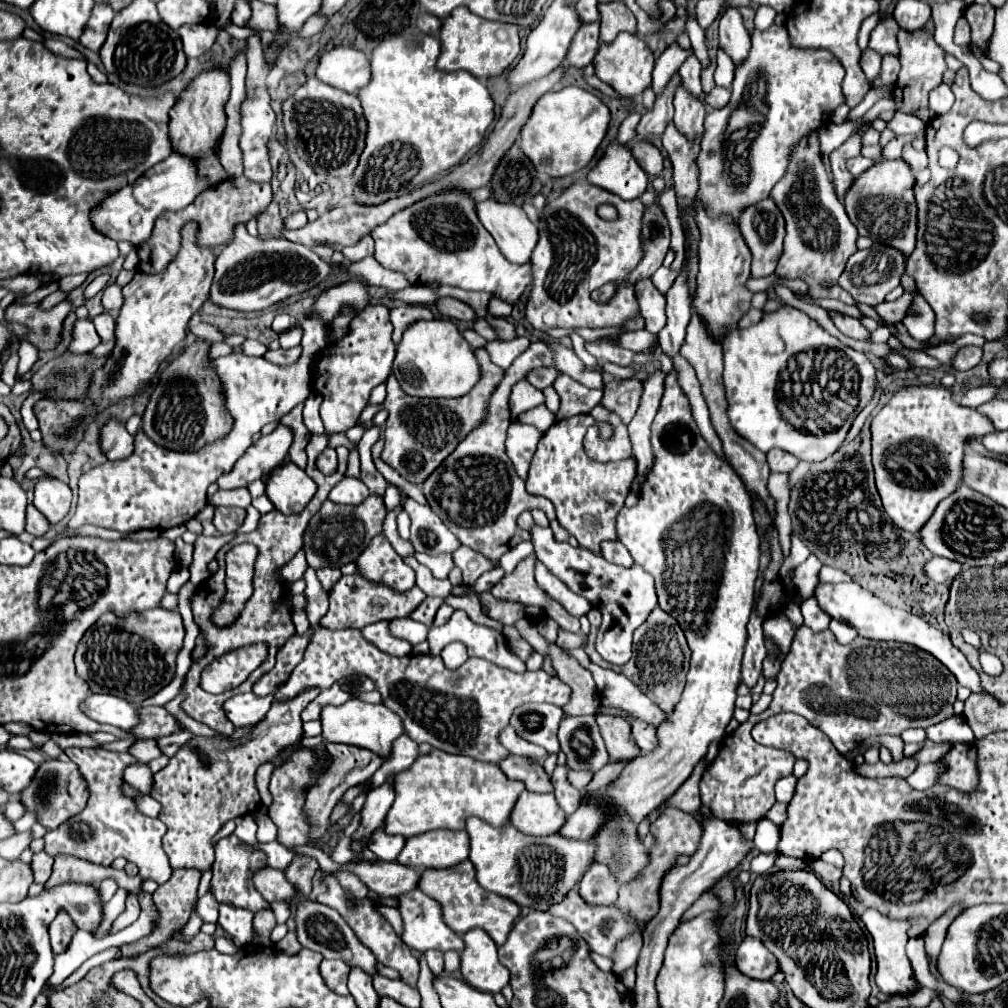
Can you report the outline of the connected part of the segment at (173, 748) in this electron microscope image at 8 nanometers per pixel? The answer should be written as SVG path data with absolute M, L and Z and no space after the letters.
M181 730L181 732L177 732L177 734L171 734L171 736L163 736L163 738L159 738L159 746L161 746L161 750L163 750L167 756L175 756L177 750L179 750L185 742L189 742L191 738L193 738L191 732Z

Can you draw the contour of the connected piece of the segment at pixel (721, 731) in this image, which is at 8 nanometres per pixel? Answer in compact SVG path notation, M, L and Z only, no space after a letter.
M677 370L665 378L665 394L661 408L651 426L651 450L655 462L651 474L641 484L641 496L633 508L623 508L617 516L617 540L631 552L653 578L659 606L671 614L683 628L691 648L691 668L683 696L667 720L657 728L659 746L627 764L621 776L607 788L607 796L629 812L633 822L641 822L659 804L677 792L691 776L695 764L707 754L713 740L725 736L725 728L733 718L737 686L741 684L741 658L747 640L747 622L755 598L755 580L759 574L759 536L753 520L751 496L735 470L721 460L699 434L691 414L691 404L677 382Z

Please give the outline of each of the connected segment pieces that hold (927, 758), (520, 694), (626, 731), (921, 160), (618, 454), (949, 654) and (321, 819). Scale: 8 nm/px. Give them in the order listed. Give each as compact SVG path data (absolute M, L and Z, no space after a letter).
M925 740L921 752L917 754L917 760L919 760L919 764L925 764L925 762L937 762L943 754L949 752L949 748L951 748L949 742L935 744L935 742L931 742L931 740Z
M317 626L305 650L305 658L295 666L289 680L275 692L273 702L287 702L309 688L331 688L339 678L351 674L363 674L375 682L383 704L401 716L411 740L419 744L427 742L437 750L465 754L493 764L509 754L497 736L509 724L515 708L533 700L563 708L571 698L571 688L545 670L525 670L523 674L517 674L479 658L469 658L463 666L449 670L441 656L407 654L395 658L383 654L377 646L371 646L371 642L363 638L361 630L327 630Z
M597 714L597 722L601 722L601 734L605 738L611 760L633 758L641 752L639 746L635 746L631 740L631 724L625 718Z
M909 144L903 148L903 160L909 162L909 166L911 166L913 172L919 172L919 170L923 170L927 166L927 154L925 154L925 150L915 150Z
M599 404L589 414L595 418L595 422L611 424L613 426L613 436L609 440L601 438L597 424L593 424L587 430L587 436L585 436L585 452L593 460L599 460L599 462L617 462L617 460L629 458L631 456L631 442L629 442L627 426L621 422L621 418L611 414L609 410L605 410Z
M841 582L841 584L819 584L815 588L815 596L819 600L819 606L835 620L847 622L851 624L859 636L863 638L871 638L871 640L895 640L895 642L907 642L913 644L929 654L935 654L935 658L939 662L943 662L957 678L957 682L965 688L969 688L971 692L985 692L979 684L979 674L971 668L971 664L967 662L967 658L951 644L949 636L941 630L937 630L935 626L927 624L921 616L909 614L901 608L891 608L889 604L881 602L881 598L877 598L873 592L865 590L863 586L859 586L857 582Z
M327 744L325 746L331 756L333 756L333 766L329 768L327 774L321 776L319 784L313 786L307 794L307 814L311 814L313 822L315 822L315 832L319 832L319 838L321 834L327 830L327 816L331 814L331 808L335 806L335 802L343 796L343 792L351 786L357 786L361 782L365 782L367 778L371 778L375 774L375 770L383 764L383 760L379 760L377 754L369 752L369 750L363 750L363 748L357 748L357 746L347 746L347 744Z

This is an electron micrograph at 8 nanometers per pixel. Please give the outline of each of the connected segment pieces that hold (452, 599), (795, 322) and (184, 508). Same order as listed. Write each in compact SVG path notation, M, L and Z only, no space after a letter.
M451 594L445 602L447 602L449 606L453 606L453 608L461 608L461 610L465 610L467 616L469 616L473 622L503 632L503 624L501 624L499 620L493 620L493 618L489 618L487 614L481 612L481 606L479 606L479 600L477 600L475 594L465 594L465 596L453 596L453 594Z
M781 306L775 312L765 312L755 326L731 332L727 338L723 338L721 344L725 354L723 380L727 388L729 420L735 430L761 452L781 448L785 452L791 452L799 460L819 462L831 456L843 444L849 432L847 422L843 422L843 426L839 426L839 430L831 430L831 434L803 434L803 430L795 430L795 426L787 426L787 422L779 418L779 410L775 410L775 382L779 382L779 370L787 366L787 358L795 358L795 354L811 350L811 346L831 346L831 350L843 350L843 354L847 354L847 358L855 362L855 370L859 370L859 410L863 410L871 402L877 388L875 368L863 352L841 344L813 318L793 306Z
M307 316L301 320L301 326L305 348L301 358L291 366L275 366L265 358L251 358L243 352L209 360L219 374L225 408L233 416L233 428L225 438L203 446L203 450L195 454L187 454L155 446L155 442L151 442L151 438L147 438L139 428L131 458L107 461L79 478L79 502L69 526L79 528L83 524L95 524L119 532L135 532L143 528L167 530L195 518L195 514L207 506L207 486L233 468L233 464L253 444L253 434L257 434L267 422L281 420L311 394L313 358L323 350L323 346L327 346L329 326L323 326L319 318Z

